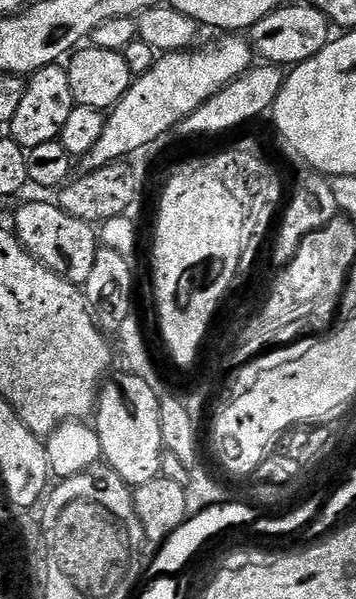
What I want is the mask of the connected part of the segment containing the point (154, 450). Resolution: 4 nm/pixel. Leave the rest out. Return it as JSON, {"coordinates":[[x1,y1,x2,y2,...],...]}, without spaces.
{"coordinates":[[120,371,104,379,93,413,93,427,101,442,103,460,126,484,144,484,160,475,164,447,161,438,160,393,144,378]]}

